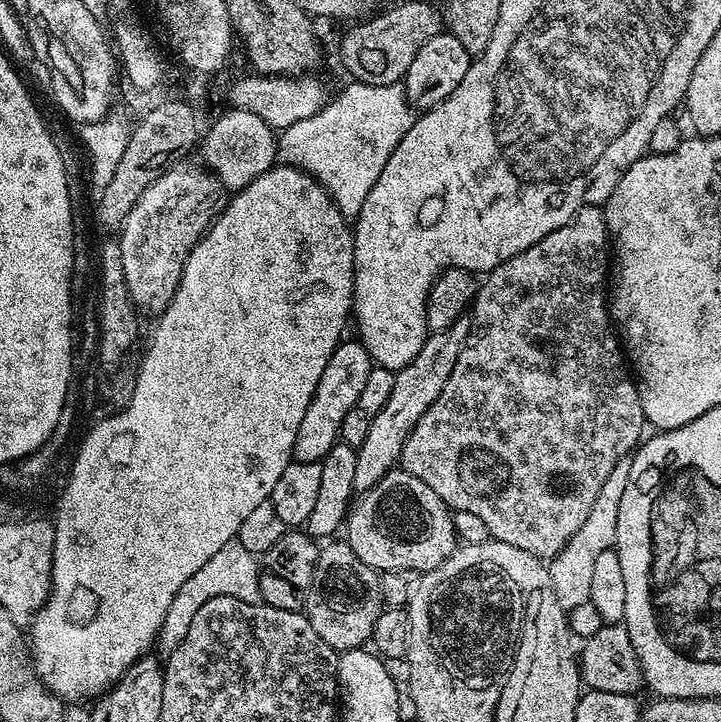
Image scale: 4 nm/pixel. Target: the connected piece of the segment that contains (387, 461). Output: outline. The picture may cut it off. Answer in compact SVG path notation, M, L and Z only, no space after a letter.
M471 315L459 316L446 330L431 333L422 350L418 350L418 355L396 373L394 390L386 406L382 406L382 410L378 410L378 418L370 422L366 442L356 448L354 486L357 493L363 494L378 486L378 482L382 482L382 478L399 465L406 438L410 438L414 426L418 426L418 418L422 418L422 414L434 406L438 394L442 394L442 386L446 386L446 378L450 378L450 373L454 371L454 362L458 362L458 354L462 354L471 329Z

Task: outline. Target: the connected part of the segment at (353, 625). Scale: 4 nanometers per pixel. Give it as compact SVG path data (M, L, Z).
M336 542L325 543L320 549L320 557L314 570L314 582L308 591L306 615L310 626L318 630L318 638L322 638L322 642L336 649L337 653L342 653L367 645L372 639L374 622L378 622L378 614L382 611L380 573L366 566L366 562L362 562L362 558L358 558L358 554L354 554L354 550L350 550L346 542L332 543Z

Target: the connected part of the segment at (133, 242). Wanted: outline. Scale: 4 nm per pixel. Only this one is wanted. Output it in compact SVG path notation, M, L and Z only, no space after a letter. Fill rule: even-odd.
M188 163L173 164L172 167L166 168L153 184L146 186L142 198L134 202L130 214L126 214L126 222L118 229L118 236L120 236L118 263L128 287L129 297L141 313L159 314L166 310L166 306L180 288L186 258L192 253L193 246L212 225L213 220L219 216L220 210L228 205L230 199L229 189L224 187L224 183L212 171L199 163L198 165Z

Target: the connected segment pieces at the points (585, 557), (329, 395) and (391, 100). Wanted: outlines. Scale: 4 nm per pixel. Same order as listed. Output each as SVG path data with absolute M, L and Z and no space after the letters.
M625 458L610 470L602 490L598 490L598 498L594 498L594 506L582 526L578 526L578 534L566 542L564 549L548 564L550 582L554 590L554 598L558 598L558 606L564 609L582 606L582 602L590 600L590 581L594 571L594 558L602 554L602 550L613 547L618 534L618 506L622 502L622 493L626 490L626 478L630 474L631 459Z
M345 339L335 348L322 372L322 377L318 380L317 389L314 390L314 396L306 408L305 417L298 426L292 447L293 460L314 463L324 460L325 455L339 441L342 419L346 418L347 411L362 394L373 366L372 356L357 339Z
M352 82L349 85L349 88L342 89L333 100L331 97L324 107L318 110L318 114L314 114L310 118L302 118L302 122L294 122L294 126L283 128L278 136L278 160L281 165L289 168L301 168L304 172L312 175L328 191L330 198L336 203L340 213L346 218L354 218L362 210L362 202L366 202L366 194L370 194L371 188L374 187L374 182L378 182L378 174L382 174L382 170L386 170L386 162L390 162L390 154L394 154L398 142L402 142L402 138L406 138L406 130L410 130L414 119L414 109L406 98L403 83L374 86L373 84Z

